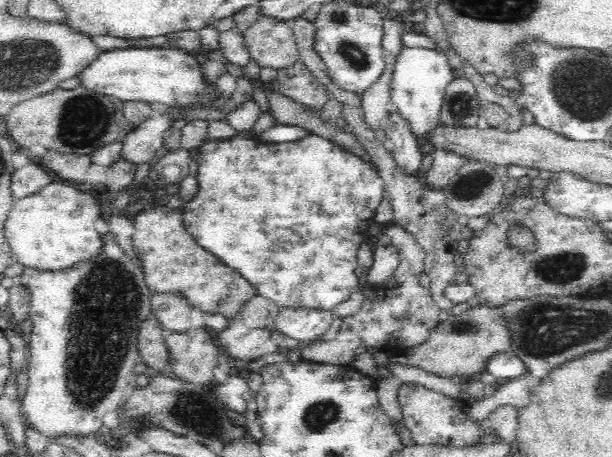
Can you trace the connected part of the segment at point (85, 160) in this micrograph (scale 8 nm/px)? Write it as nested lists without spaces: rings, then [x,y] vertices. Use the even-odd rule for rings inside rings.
[[[47,150],[41,156],[41,162],[52,169],[59,177],[63,177],[66,183],[76,184],[84,181],[85,173],[90,162],[90,155],[76,153],[59,153]]]

